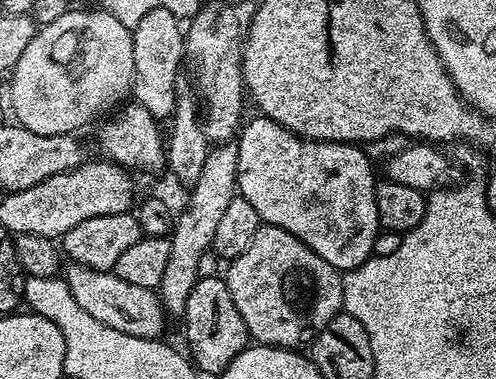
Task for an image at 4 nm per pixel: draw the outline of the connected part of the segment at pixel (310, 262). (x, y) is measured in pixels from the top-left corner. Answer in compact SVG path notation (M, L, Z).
M260 226L255 232L253 241L241 253L241 257L230 260L231 267L225 272L227 288L233 297L233 305L237 305L237 313L241 313L241 321L245 321L247 334L256 344L265 347L286 347L299 349L310 344L333 321L335 315L343 311L343 275L335 270L329 261L317 257L309 245L305 245L293 233L285 233L280 227Z

